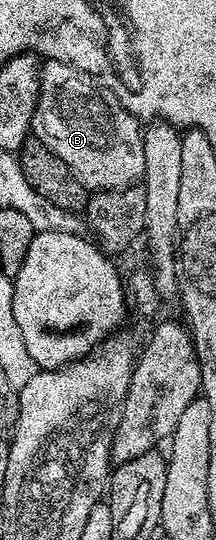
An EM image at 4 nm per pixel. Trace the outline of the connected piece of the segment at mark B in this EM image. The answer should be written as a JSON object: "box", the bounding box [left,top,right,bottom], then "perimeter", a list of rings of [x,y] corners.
{"box":[32,59,145,192],"perimeter":[[[45,59],[41,63],[41,84],[37,94],[37,108],[33,114],[32,138],[38,139],[59,161],[63,161],[85,186],[86,192],[119,191],[122,187],[140,184],[145,178],[143,169],[143,123],[131,114],[120,101],[98,83],[92,75],[75,65]]]}

